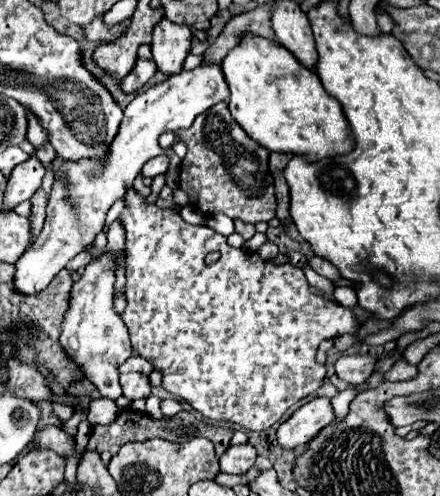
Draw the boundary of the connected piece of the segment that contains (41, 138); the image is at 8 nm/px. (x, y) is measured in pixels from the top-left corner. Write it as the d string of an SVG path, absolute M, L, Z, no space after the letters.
M26 111L28 113L28 141L34 145L34 147L42 147L46 141L48 141L48 135L46 135L46 131L42 129L42 125L38 123L38 119L30 113L30 111Z

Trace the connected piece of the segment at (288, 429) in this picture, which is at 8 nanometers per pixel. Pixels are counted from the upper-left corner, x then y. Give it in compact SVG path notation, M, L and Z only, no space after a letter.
M314 397L294 411L294 415L278 427L278 443L284 449L304 447L322 427L334 419L330 397Z

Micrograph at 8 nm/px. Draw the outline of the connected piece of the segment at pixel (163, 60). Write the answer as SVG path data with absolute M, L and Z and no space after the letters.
M166 17L154 25L152 31L152 57L158 69L166 75L182 71L182 63L190 51L190 29L176 25Z

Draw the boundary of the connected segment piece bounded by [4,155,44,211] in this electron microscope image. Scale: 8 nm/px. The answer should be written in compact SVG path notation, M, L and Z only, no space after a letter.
M36 155L28 157L28 161L16 165L8 177L4 211L10 211L12 207L16 207L22 201L28 201L40 187L42 177L44 177L44 167Z

